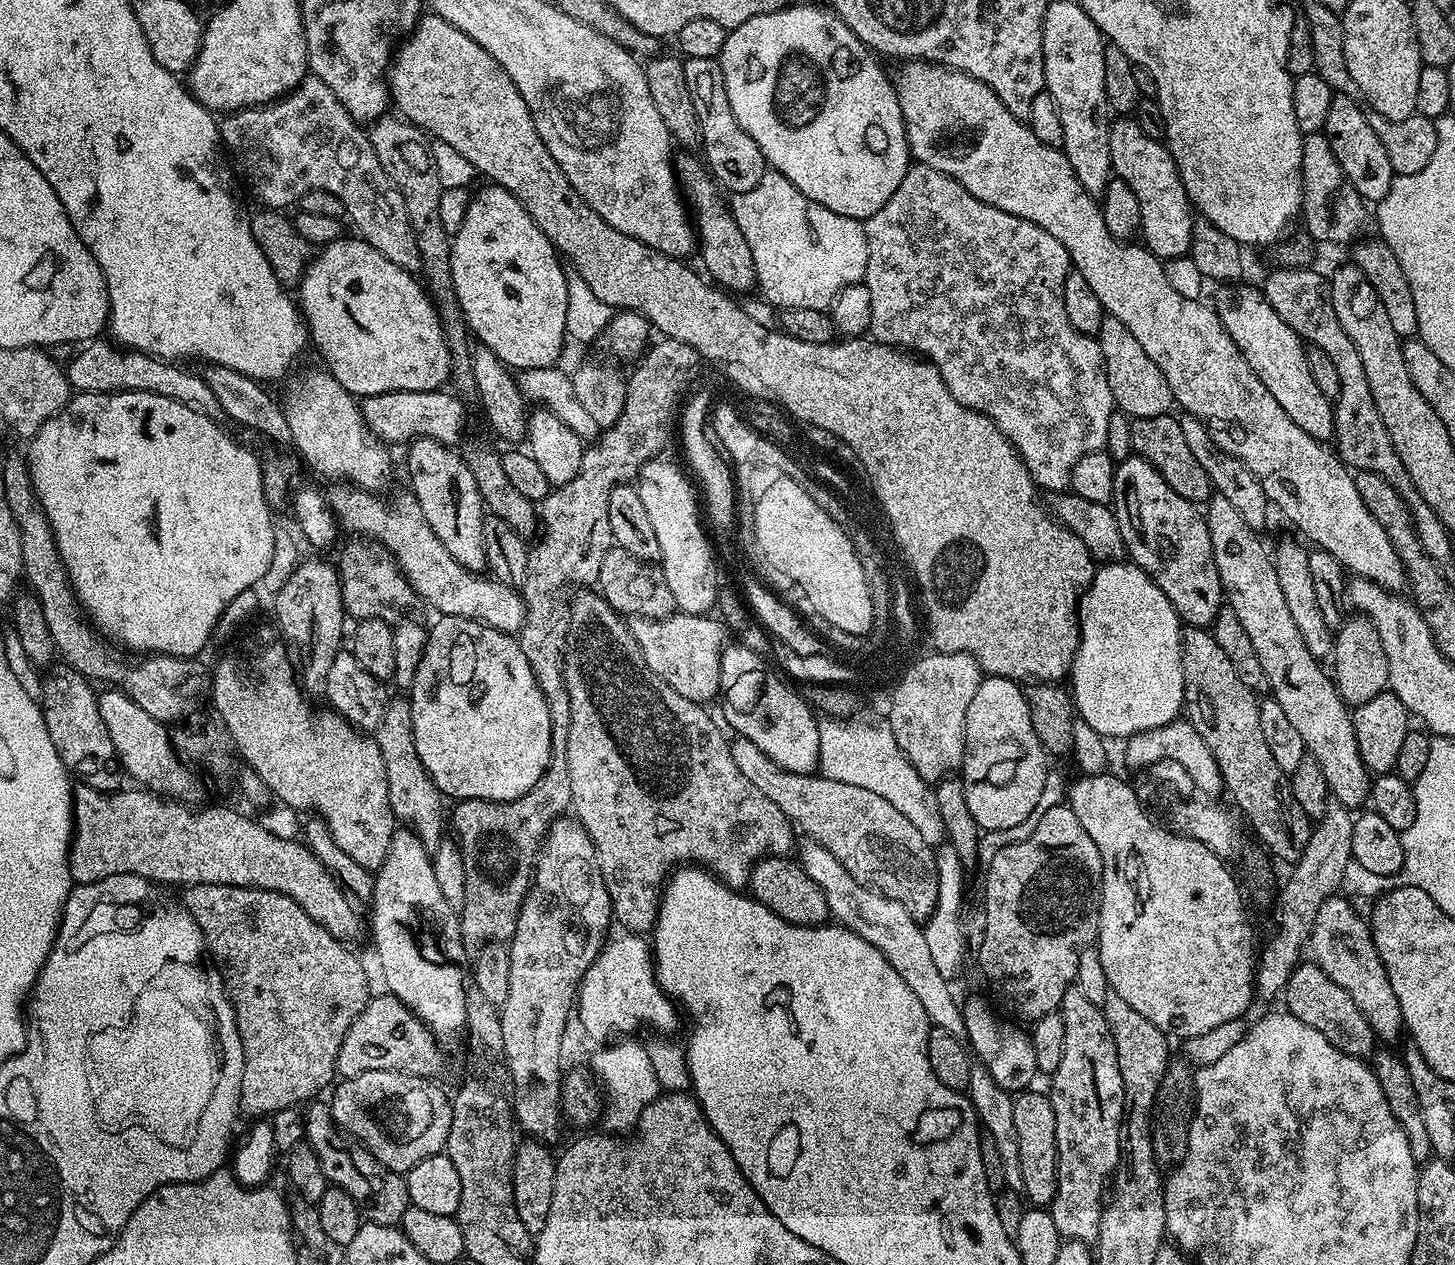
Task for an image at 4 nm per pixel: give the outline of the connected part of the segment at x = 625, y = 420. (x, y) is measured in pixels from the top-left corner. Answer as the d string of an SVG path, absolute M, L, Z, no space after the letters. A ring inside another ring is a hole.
M660 338L639 357L636 369L633 370L632 376L627 377L628 385L626 386L626 406L622 406L622 414L618 414L618 422L614 422L609 428L601 431L598 439L595 442L589 443L582 454L582 466L578 466L578 474L574 474L574 478L570 478L570 482L553 487L549 491L548 497L545 500L539 501L538 504L538 520L542 525L542 531L539 533L540 541L536 545L528 548L528 557L526 558L526 572L522 583L522 595L524 598L524 624L518 633L520 641L520 649L522 654L526 654L526 658L530 662L530 670L534 670L534 678L538 682L538 690L542 690L542 694L546 698L546 706L550 710L550 726L552 727L552 761L548 763L548 769L542 774L542 778L538 778L536 785L531 788L526 794L522 794L513 800L462 800L455 805L456 809L451 809L450 812L450 828L454 833L454 839L460 846L460 857L466 866L466 902L464 903L464 911L459 913L460 917L460 933L464 935L465 945L480 946L488 942L508 942L511 941L514 930L518 926L518 914L520 907L523 906L524 900L528 897L528 889L531 888L536 870L536 858L540 855L540 849L550 831L550 825L556 820L561 819L571 809L572 795L570 794L570 770L566 768L566 746L570 738L570 694L566 694L566 682L564 681L564 654L566 651L566 641L570 636L570 625L574 620L574 612L570 605L574 600L574 591L572 588L579 589L581 586L592 586L598 581L598 570L602 570L602 558L606 558L606 554L614 547L609 517L609 501L611 491L618 484L627 484L635 481L640 474L640 467L648 463L649 460L657 459L661 455L660 452L668 444L668 439L673 439L674 425L678 420L678 409L682 404L682 397L689 391L688 383L695 378L700 372L702 361L698 353L694 350L694 346L686 346L686 342L678 342L677 340L669 340Z

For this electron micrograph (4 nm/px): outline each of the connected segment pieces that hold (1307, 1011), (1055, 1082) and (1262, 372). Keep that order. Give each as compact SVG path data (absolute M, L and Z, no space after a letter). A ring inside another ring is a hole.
M1314 962L1297 964L1282 993L1283 1000L1283 1007L1290 1015L1318 1030L1318 1034L1322 1034L1330 1046L1342 1050L1342 1054L1368 1058L1376 1051L1376 1034L1370 1022L1366 1022L1362 1010L1354 1006L1354 998L1350 998L1350 994L1346 994L1346 990L1342 990L1342 986L1338 986L1338 982L1334 982Z
M1070 987L1062 998L1059 1006L1059 1014L1063 1024L1066 1026L1066 1050L1062 1050L1062 1062L1058 1070L1051 1073L1052 1092L1047 1093L1048 1101L1054 1110L1054 1134L1056 1135L1056 1192L1052 1196L1050 1211L1053 1216L1054 1225L1060 1231L1065 1241L1079 1240L1081 1244L1091 1245L1100 1233L1100 1219L1104 1213L1106 1203L1106 1189L1110 1184L1110 1177L1116 1171L1116 1163L1120 1160L1120 1123L1124 1120L1124 1087L1122 1086L1122 1074L1118 1070L1118 1054L1114 1050L1114 1038L1110 1034L1110 1026L1104 1017L1104 1009L1101 1005L1092 1004L1082 995L1082 990Z
M1232 282L1227 286L1220 286L1216 292L1214 307L1222 326L1234 338L1242 358L1250 362L1250 370L1258 374L1262 386L1274 394L1274 402L1290 414L1290 422L1302 426L1306 434L1321 442L1328 442L1334 436L1334 422L1332 421L1333 401L1318 390L1318 385L1310 375L1308 354L1305 341L1301 340L1282 318L1278 318L1278 310L1266 302L1263 291L1259 287L1247 288L1244 282Z

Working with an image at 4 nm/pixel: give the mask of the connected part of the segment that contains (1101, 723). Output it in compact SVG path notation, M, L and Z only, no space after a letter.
M1131 562L1101 563L1097 567L1094 578L1088 583L1087 590L1080 597L1078 615L1080 618L1080 641L1070 673L1070 681L1072 680L1070 695L1079 719L1089 723L1103 738L1137 736L1140 732L1149 732L1155 728L1161 728L1169 724L1171 720L1177 719L1184 708L1184 675L1182 674L1182 642L1180 641L1182 621L1180 615L1174 610L1170 598L1166 598L1166 594L1162 594L1160 587L1137 564Z

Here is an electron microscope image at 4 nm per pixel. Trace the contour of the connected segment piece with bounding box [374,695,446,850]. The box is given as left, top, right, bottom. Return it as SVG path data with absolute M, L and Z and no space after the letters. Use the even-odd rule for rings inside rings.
M393 695L382 714L382 722L374 729L374 739L378 750L382 750L382 762L386 766L386 786L390 794L390 810L401 825L410 826L410 831L419 840L434 850L446 836L445 797L441 796L438 786L426 774L418 750L414 750L414 722L412 721L412 701Z

